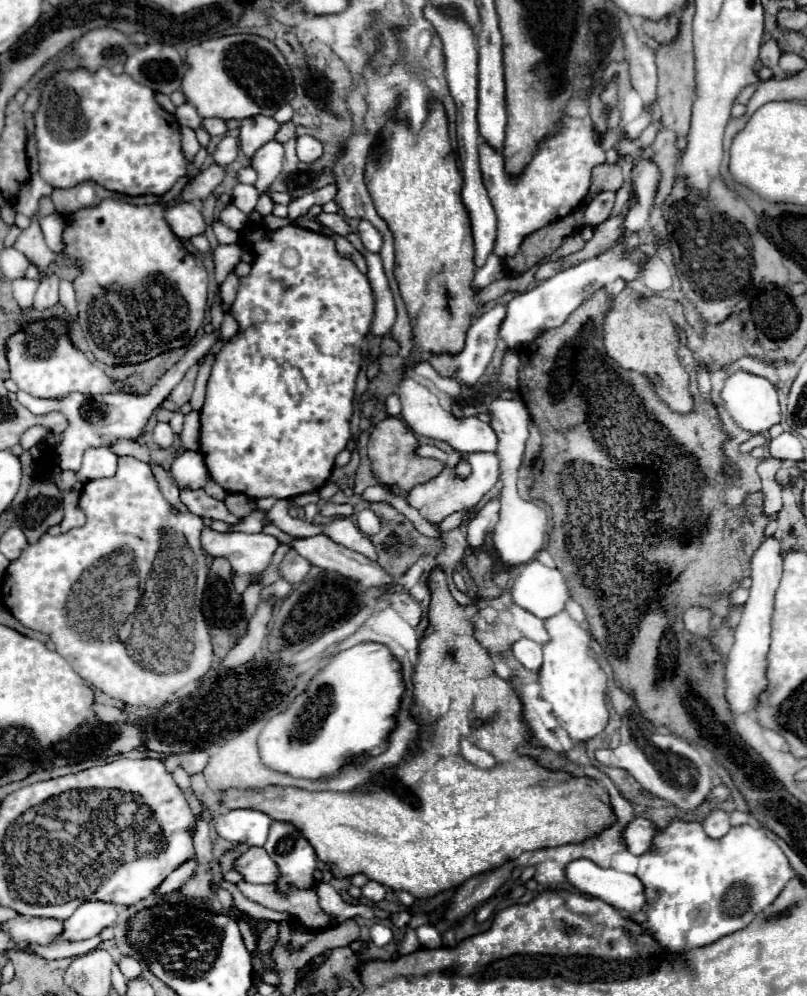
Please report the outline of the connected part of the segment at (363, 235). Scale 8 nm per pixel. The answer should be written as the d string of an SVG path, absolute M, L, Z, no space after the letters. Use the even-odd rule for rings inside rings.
M360 220L358 236L360 236L360 240L362 240L362 244L364 244L364 248L368 252L378 252L380 250L382 238L380 238L380 234L376 232L376 228L368 220Z

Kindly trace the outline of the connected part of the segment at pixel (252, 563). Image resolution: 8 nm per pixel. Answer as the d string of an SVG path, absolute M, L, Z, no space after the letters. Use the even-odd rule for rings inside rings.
M210 526L202 528L200 542L202 542L202 550L208 556L212 556L212 558L222 556L222 558L226 558L230 562L232 572L234 572L234 586L236 586L238 594L242 594L250 586L250 582L266 570L266 566L272 560L274 550L280 546L280 542L274 536L266 536L266 534L244 534L244 532L216 532Z

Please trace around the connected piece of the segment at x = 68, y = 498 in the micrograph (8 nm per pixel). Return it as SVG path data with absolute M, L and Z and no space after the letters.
M70 490L70 492L64 494L64 500L62 500L64 518L62 518L62 524L60 524L62 532L78 528L78 526L82 526L86 522L86 516L84 516L84 512L78 506L78 498L80 498L78 490Z

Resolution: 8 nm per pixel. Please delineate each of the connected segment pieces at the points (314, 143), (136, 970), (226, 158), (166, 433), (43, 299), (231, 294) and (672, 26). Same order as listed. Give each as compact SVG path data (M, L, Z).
M298 136L296 152L300 160L318 160L322 156L322 144L314 136Z
M122 956L118 966L122 970L122 974L130 980L130 978L136 978L136 976L142 976L142 966L146 962L140 958L140 956Z
M224 136L220 140L220 144L216 146L214 162L220 164L220 166L228 166L230 162L236 160L236 154L238 154L238 140L232 138L232 136Z
M158 422L156 426L154 426L154 430L152 430L152 440L160 446L160 448L170 448L172 444L174 444L174 432L172 432L172 428L168 426L168 424L164 424L164 422Z
M48 274L38 284L38 290L36 290L36 296L34 296L34 306L44 310L44 308L54 306L56 302L58 302L58 276Z
M230 272L228 278L220 286L220 300L222 300L222 310L224 312L230 310L230 304L236 298L236 290L238 290L238 276L234 272Z
M666 16L666 20L644 20L642 28L648 36L652 36L656 42L670 42L678 36L678 16Z

